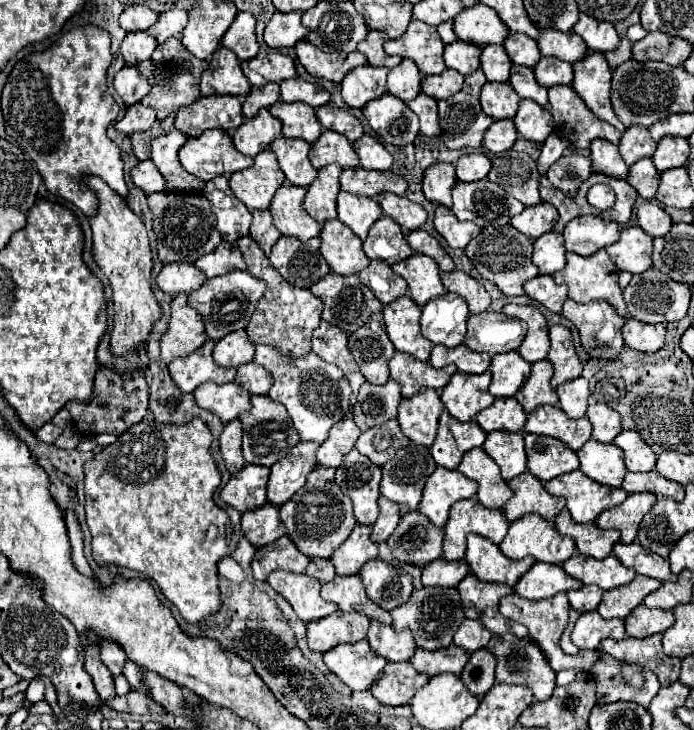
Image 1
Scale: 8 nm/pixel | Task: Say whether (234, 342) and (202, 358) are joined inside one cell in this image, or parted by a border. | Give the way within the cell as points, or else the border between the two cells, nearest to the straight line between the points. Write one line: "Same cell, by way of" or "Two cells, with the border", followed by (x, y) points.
Two cells, with the border (215, 341), (213, 357), (216, 361), (216, 364), (219, 364), (224, 368), (237, 369)

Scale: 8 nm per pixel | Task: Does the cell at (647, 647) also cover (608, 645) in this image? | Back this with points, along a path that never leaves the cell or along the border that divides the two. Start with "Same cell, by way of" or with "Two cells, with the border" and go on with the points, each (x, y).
Same cell, by way of (626, 648)

